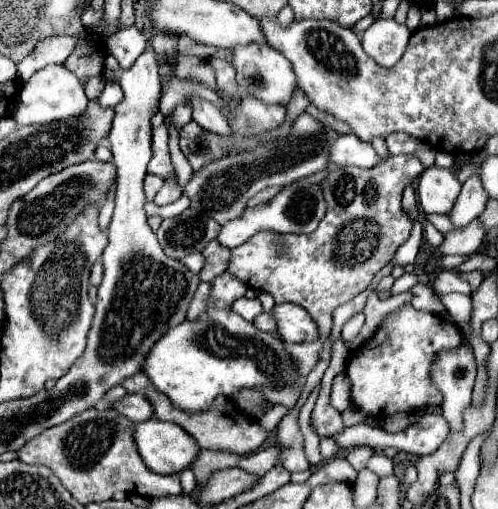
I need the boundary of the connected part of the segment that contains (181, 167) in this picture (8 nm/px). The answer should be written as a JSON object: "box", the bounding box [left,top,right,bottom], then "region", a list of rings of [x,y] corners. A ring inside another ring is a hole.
{"box":[169,129,194,187],"region":[[[171,129],[169,133],[171,133],[171,135],[169,135],[171,161],[173,161],[173,167],[175,167],[175,174],[177,175],[178,183],[181,187],[184,187],[190,181],[194,172],[189,161],[185,159],[185,155],[183,155],[183,153],[181,153],[181,149],[179,149],[177,129]]]}

